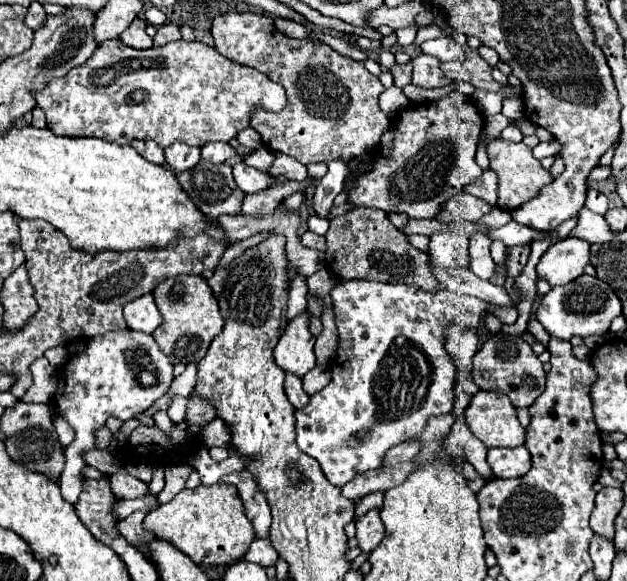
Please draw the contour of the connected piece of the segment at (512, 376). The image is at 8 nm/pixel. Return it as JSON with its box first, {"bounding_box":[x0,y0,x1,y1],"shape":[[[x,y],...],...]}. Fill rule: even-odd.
{"bounding_box":[472,334,546,408],"shape":[[[496,334],[488,338],[482,348],[472,358],[472,378],[480,390],[496,390],[510,398],[516,408],[528,408],[544,392],[546,372],[542,370],[540,358],[532,352],[532,346],[526,344],[520,336]]]}

